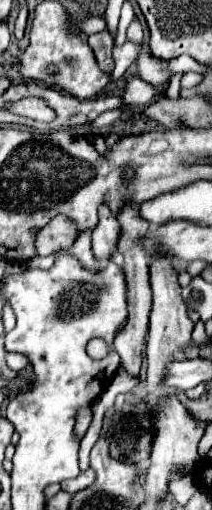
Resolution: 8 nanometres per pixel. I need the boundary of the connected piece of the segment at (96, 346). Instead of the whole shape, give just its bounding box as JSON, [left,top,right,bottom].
[86,338,107,360]

